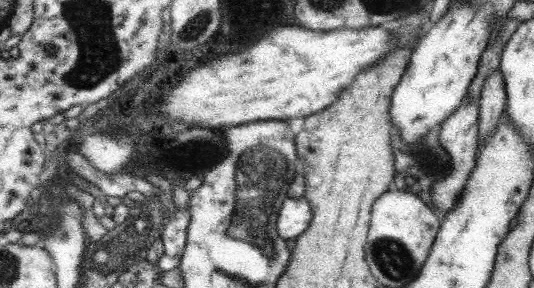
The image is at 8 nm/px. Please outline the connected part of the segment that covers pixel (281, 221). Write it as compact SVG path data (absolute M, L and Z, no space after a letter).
M287 197L282 203L278 214L278 235L283 240L287 240L287 238L294 239L296 236L301 235L307 227L310 227L312 219L313 210L309 201L304 200L304 197Z

